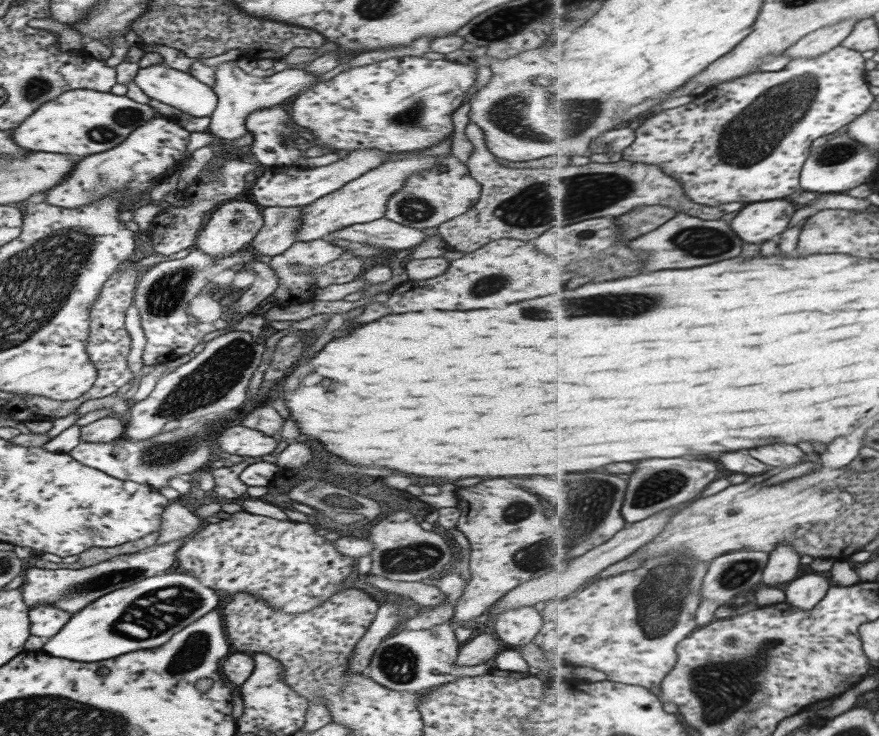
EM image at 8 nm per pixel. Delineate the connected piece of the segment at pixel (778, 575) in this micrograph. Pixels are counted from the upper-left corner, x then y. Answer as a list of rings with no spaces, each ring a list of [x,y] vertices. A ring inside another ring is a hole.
[[[781,543],[771,552],[771,560],[765,568],[763,582],[767,586],[787,584],[797,578],[799,570],[801,570],[801,556],[793,546]]]

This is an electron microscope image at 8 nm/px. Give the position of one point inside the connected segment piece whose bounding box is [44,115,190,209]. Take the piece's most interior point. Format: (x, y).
(157, 145)

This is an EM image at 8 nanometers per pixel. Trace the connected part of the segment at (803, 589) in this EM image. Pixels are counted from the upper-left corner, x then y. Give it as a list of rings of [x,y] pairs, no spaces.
[[[807,574],[803,578],[797,578],[795,582],[789,584],[787,588],[787,600],[793,606],[799,606],[803,610],[811,610],[815,608],[827,594],[827,590],[831,588],[831,582],[827,576],[821,574]]]

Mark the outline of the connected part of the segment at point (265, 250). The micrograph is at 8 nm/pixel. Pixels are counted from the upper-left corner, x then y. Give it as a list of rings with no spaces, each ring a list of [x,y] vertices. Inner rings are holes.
[[[266,206],[260,208],[262,225],[248,246],[258,256],[275,256],[287,250],[296,240],[302,217],[302,206]]]

